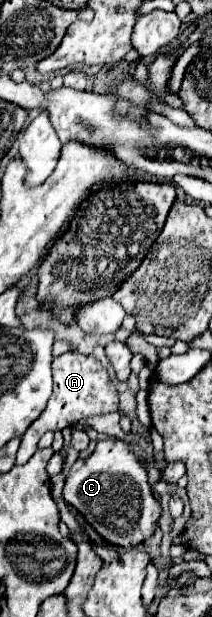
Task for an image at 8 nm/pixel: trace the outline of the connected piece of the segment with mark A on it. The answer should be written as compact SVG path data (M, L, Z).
M68 351L68 353L64 353L64 355L54 359L52 371L54 371L54 393L48 399L48 405L42 411L42 415L22 435L22 443L20 443L20 449L18 449L18 455L16 455L16 463L18 465L24 465L34 455L38 439L46 431L64 429L64 427L76 423L82 417L110 413L110 411L118 409L118 391L110 383L106 369L94 357L86 357L86 355Z

